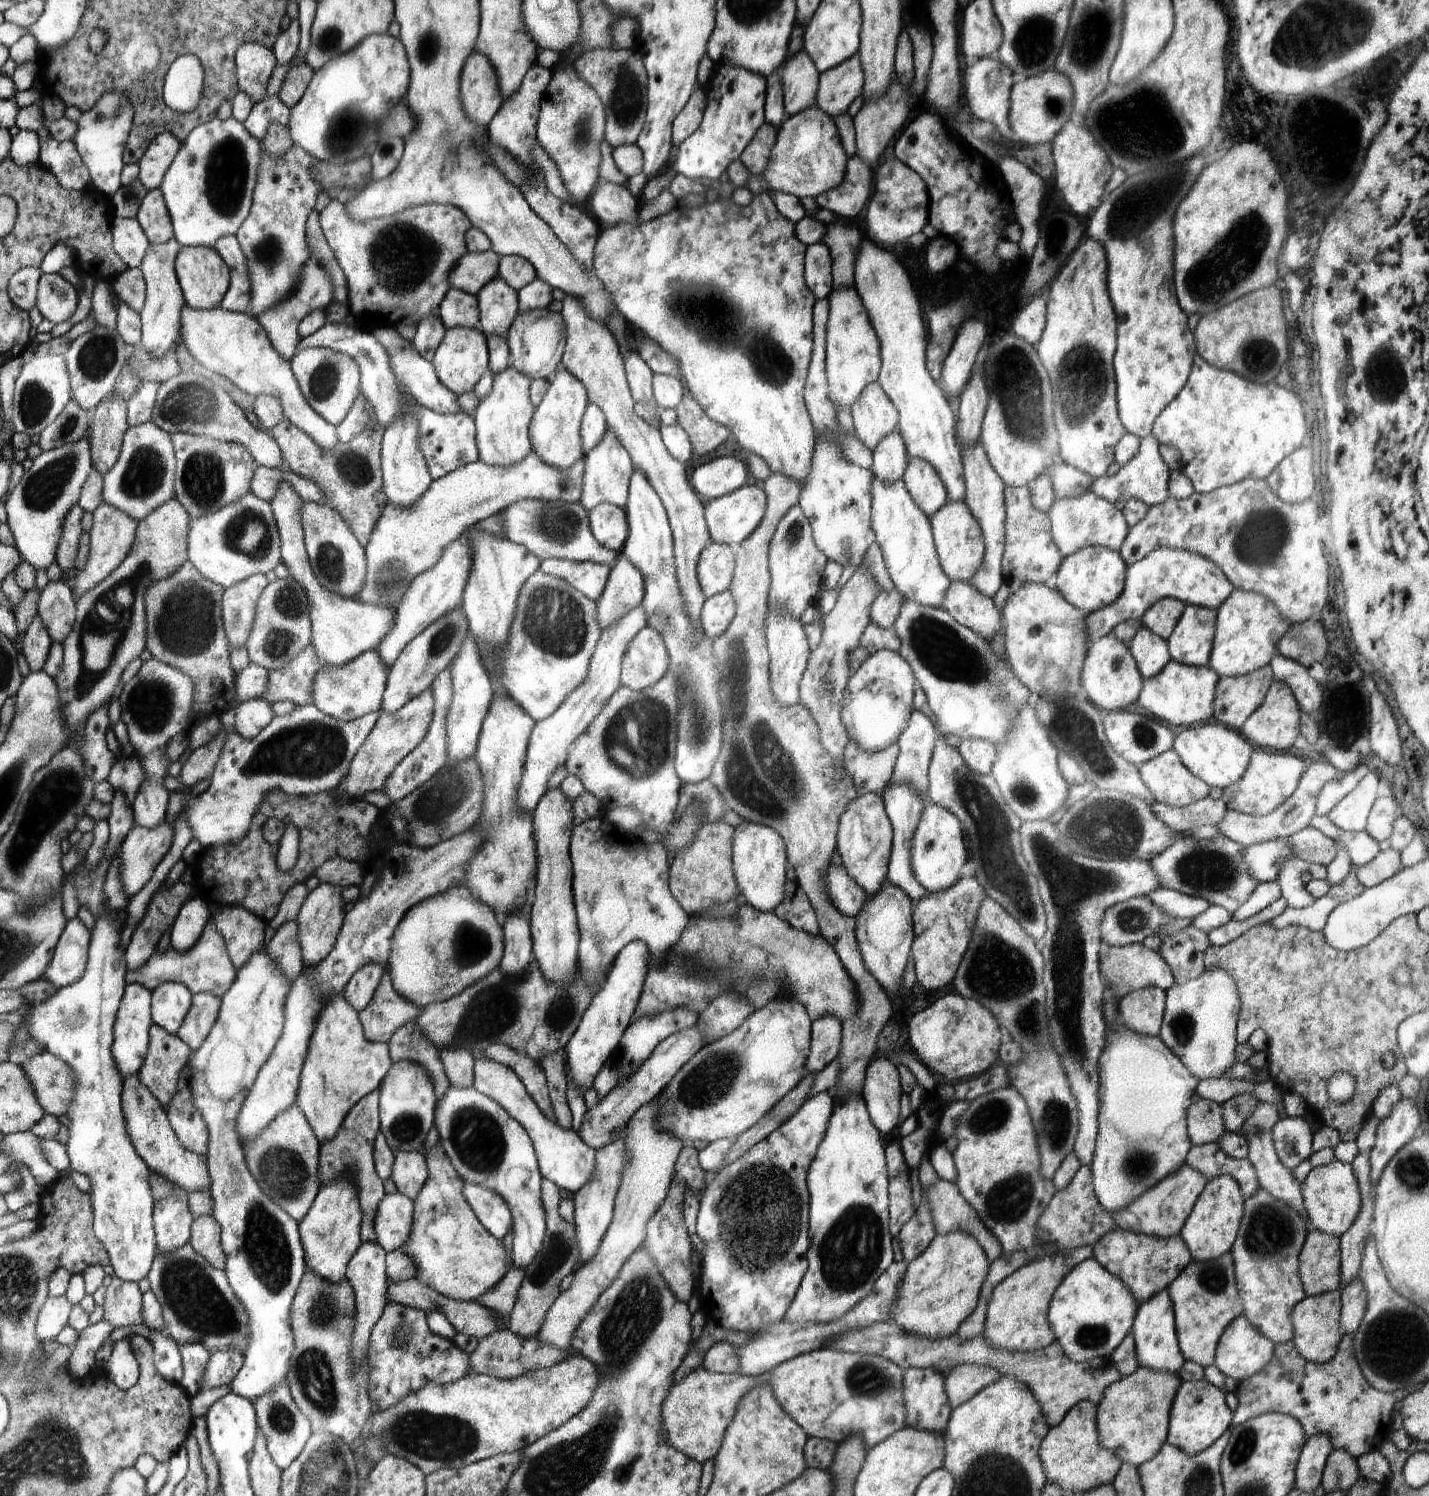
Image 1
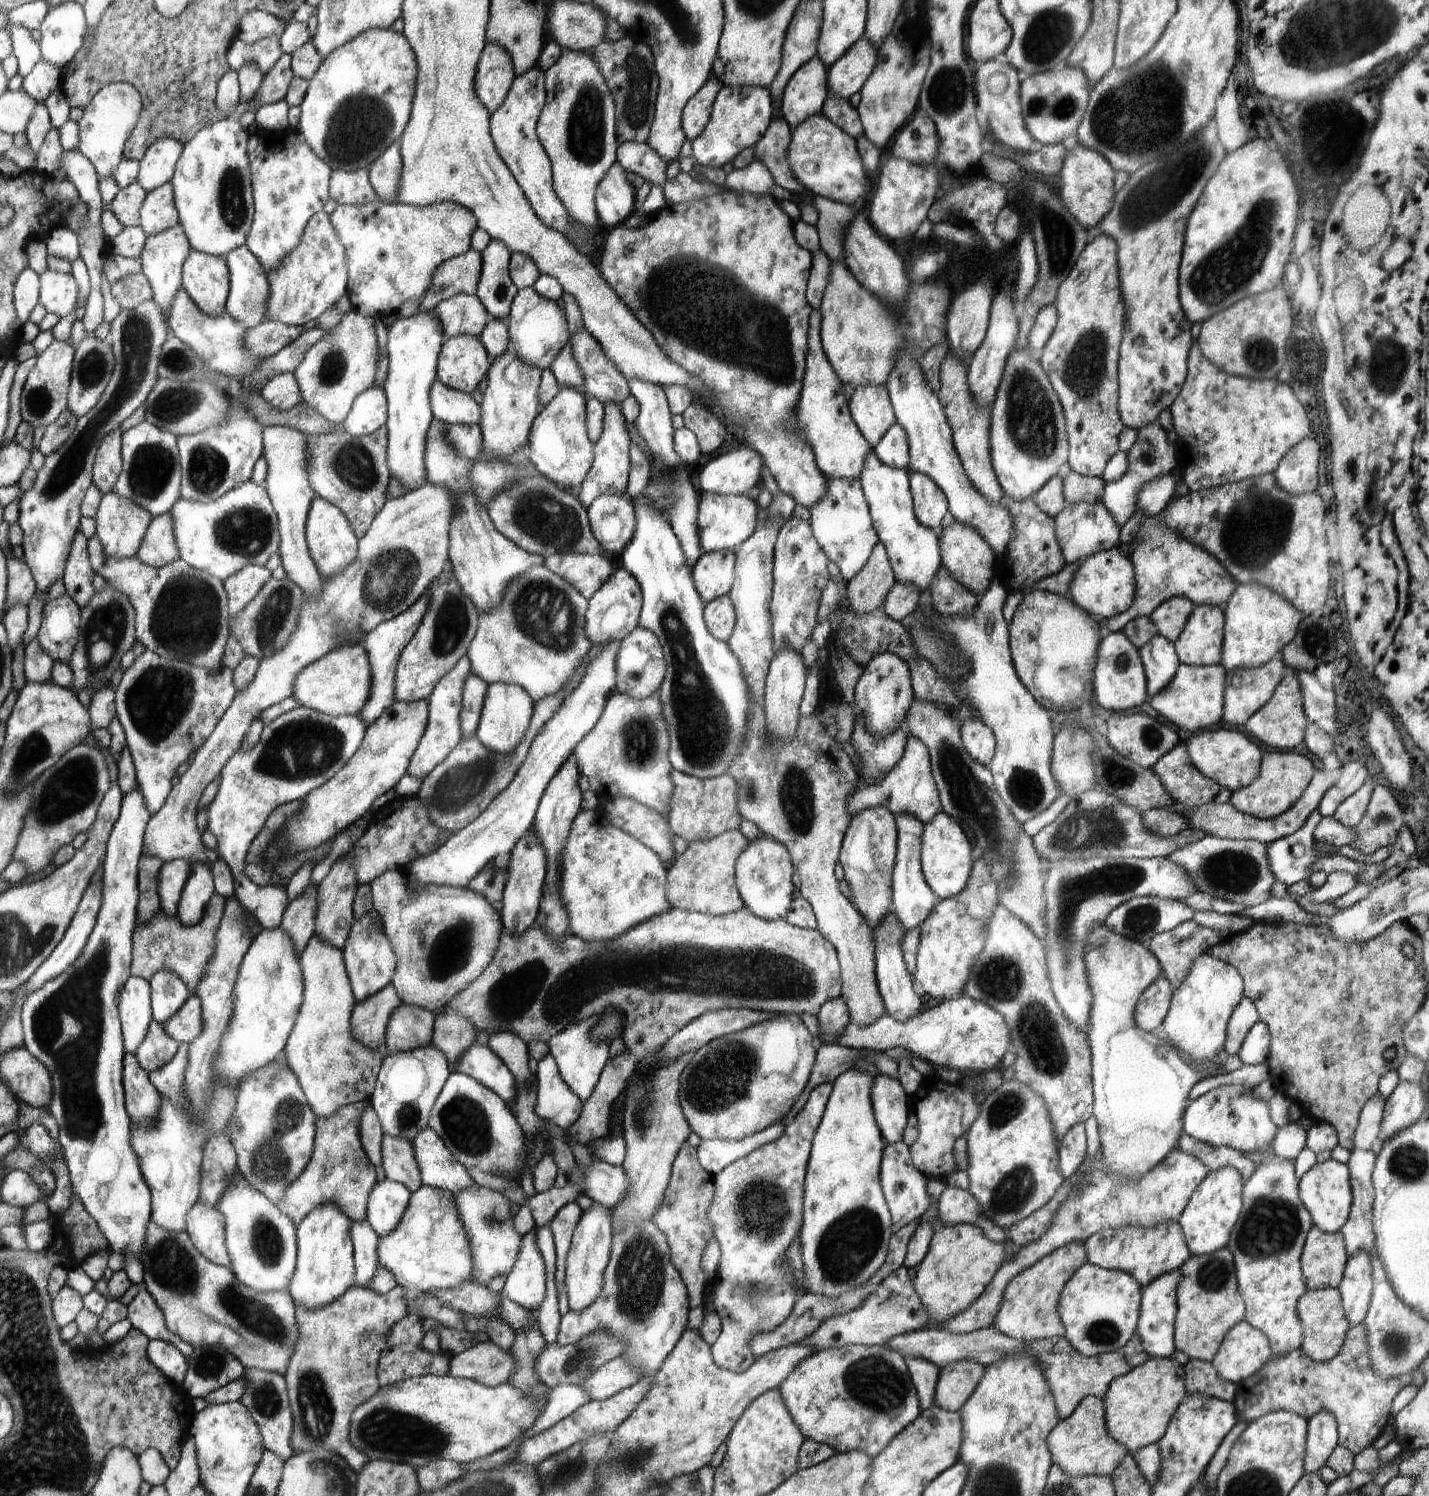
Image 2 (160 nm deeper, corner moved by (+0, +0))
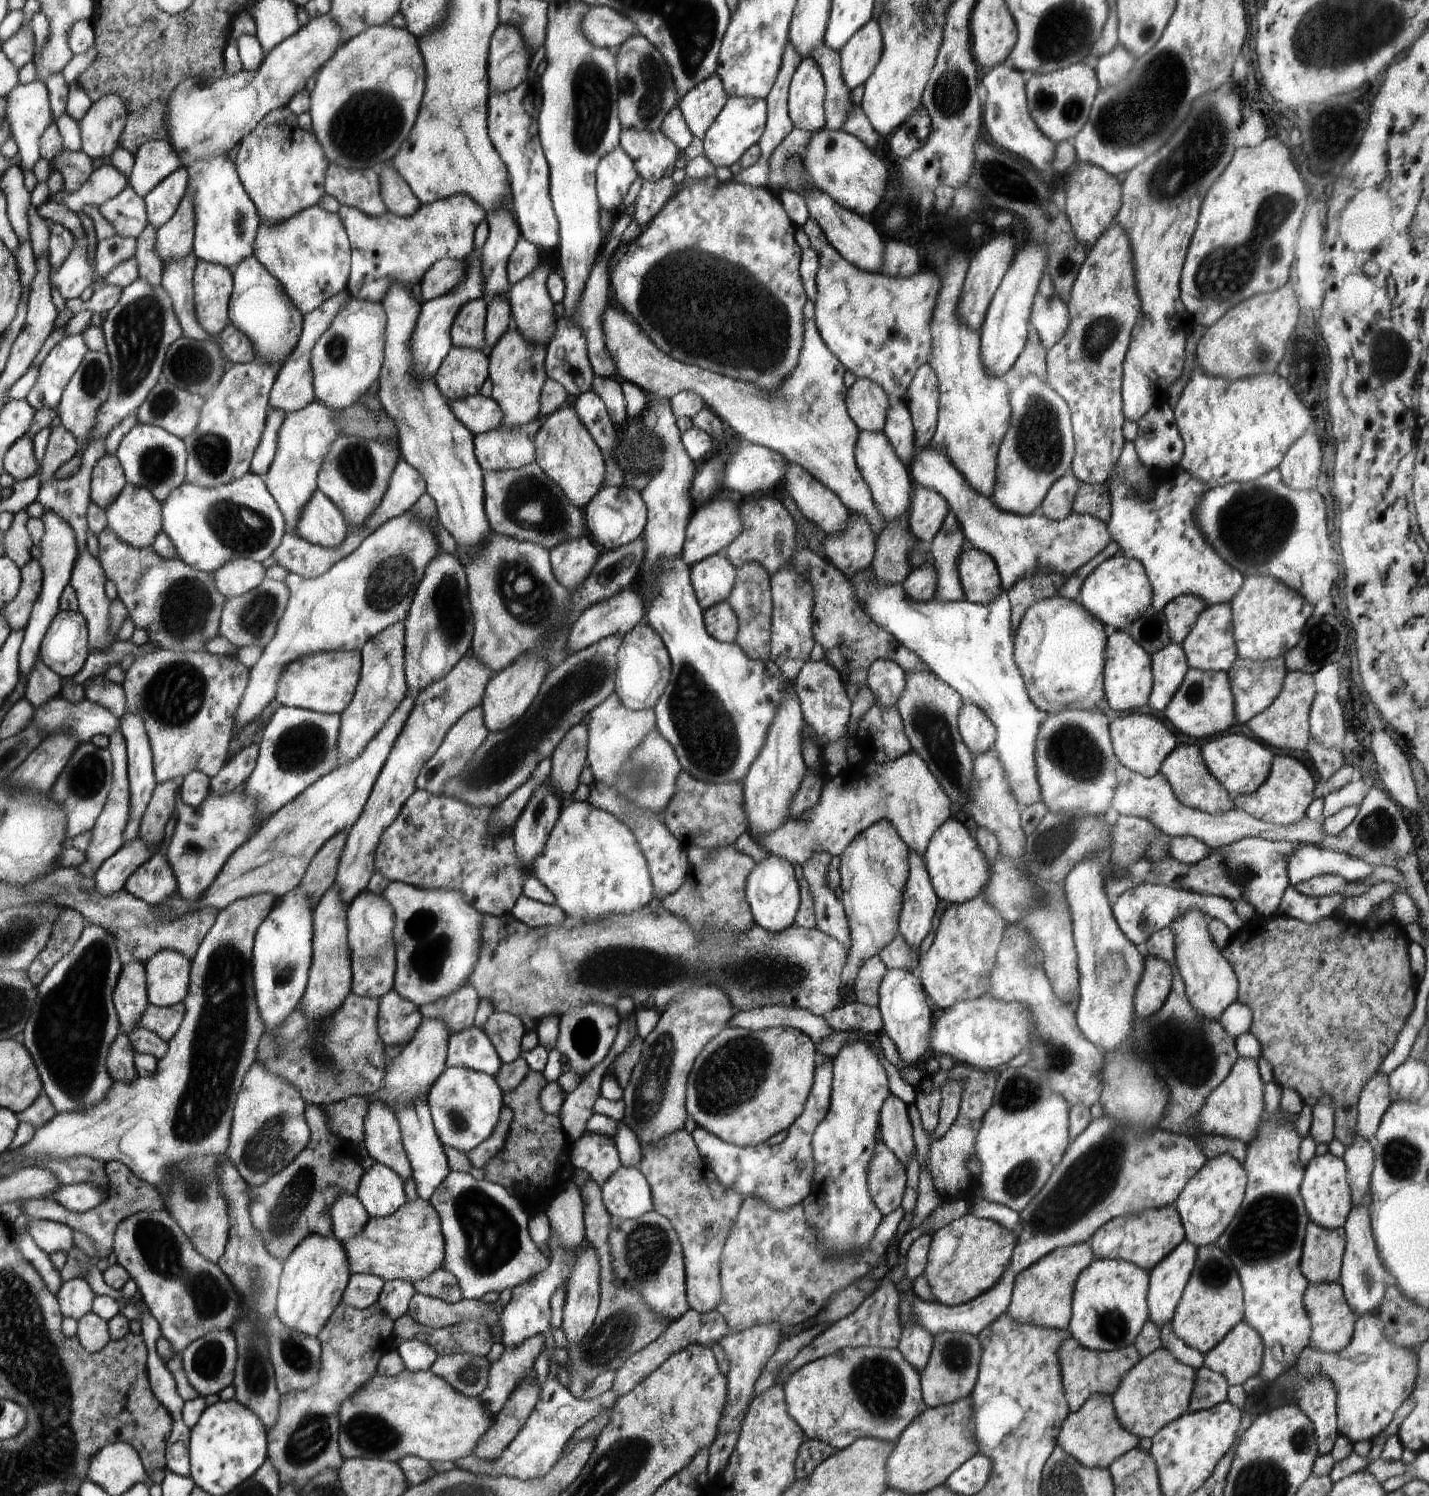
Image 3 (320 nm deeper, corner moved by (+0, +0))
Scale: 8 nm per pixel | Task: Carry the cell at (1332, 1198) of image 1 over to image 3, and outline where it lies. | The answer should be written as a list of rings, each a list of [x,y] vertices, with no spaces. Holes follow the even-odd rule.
[[[1331,1153],[1315,1155],[1304,1170],[1300,1194],[1311,1222],[1326,1230],[1343,1227],[1353,1207],[1346,1164]]]

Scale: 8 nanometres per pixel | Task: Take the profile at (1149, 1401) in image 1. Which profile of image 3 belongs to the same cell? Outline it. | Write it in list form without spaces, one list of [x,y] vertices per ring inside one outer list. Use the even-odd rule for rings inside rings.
[[[1163,1347],[1141,1358],[1138,1364],[1121,1377],[1118,1389],[1112,1396],[1119,1424],[1138,1439],[1152,1439],[1162,1428],[1189,1410],[1195,1374],[1196,1369],[1178,1362]]]

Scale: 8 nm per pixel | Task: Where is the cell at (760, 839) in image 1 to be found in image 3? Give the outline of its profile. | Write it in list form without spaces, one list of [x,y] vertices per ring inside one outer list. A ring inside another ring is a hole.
[[[770,854],[754,864],[754,870],[746,878],[746,900],[752,909],[753,920],[768,932],[782,932],[794,925],[801,905],[801,888],[790,860]]]

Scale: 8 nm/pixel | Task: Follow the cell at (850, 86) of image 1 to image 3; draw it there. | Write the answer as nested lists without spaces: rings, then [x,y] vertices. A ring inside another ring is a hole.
[[[875,20],[860,28],[840,51],[841,76],[849,91],[863,86],[878,65],[883,39]]]

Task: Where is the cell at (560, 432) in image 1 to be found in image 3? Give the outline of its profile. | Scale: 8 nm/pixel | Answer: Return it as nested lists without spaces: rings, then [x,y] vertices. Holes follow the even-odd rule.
[[[572,407],[558,408],[550,416],[546,416],[540,423],[534,444],[535,463],[561,486],[573,504],[585,509],[590,500],[597,497],[603,488],[602,484],[605,484],[606,465],[604,453],[580,421],[577,410]]]

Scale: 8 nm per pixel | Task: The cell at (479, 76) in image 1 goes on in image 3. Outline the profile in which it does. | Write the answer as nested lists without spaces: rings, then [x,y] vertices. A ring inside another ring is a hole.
[[[500,24],[489,43],[489,88],[508,92],[527,78],[531,64],[530,50],[512,24]]]

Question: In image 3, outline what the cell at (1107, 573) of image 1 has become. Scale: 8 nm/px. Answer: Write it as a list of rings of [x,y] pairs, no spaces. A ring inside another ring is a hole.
[[[1123,554],[1113,555],[1103,559],[1096,566],[1096,570],[1086,577],[1077,600],[1102,625],[1112,626],[1115,631],[1121,631],[1151,609],[1152,588],[1146,570],[1138,560],[1127,558]]]

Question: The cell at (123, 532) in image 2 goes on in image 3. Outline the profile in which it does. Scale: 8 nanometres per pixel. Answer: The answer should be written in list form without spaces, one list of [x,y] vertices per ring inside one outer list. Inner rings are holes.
[[[126,484],[118,499],[114,500],[114,503],[110,504],[108,508],[104,508],[104,512],[108,530],[114,532],[118,540],[126,542],[132,548],[142,550],[142,548],[153,547],[154,540],[161,532],[161,504],[158,504],[158,500],[154,498],[153,492],[146,488]]]

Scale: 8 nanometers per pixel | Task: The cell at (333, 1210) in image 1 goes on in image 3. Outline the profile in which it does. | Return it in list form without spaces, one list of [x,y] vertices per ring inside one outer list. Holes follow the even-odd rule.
[[[310,1234],[290,1252],[290,1256],[282,1264],[284,1271],[281,1273],[276,1300],[278,1318],[292,1332],[316,1337],[341,1305],[342,1296],[348,1288],[352,1272],[346,1248],[335,1236],[324,1238],[318,1234]]]

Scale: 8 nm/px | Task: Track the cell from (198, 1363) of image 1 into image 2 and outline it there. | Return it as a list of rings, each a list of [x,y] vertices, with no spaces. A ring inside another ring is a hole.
[[[145,1287],[140,1288],[140,1292],[134,1296],[127,1308],[126,1319],[130,1321],[132,1328],[140,1330],[149,1340],[160,1340],[172,1344],[174,1348],[180,1350],[180,1354],[186,1360],[194,1354],[194,1348],[188,1342],[184,1342],[180,1336],[168,1330],[162,1310]]]

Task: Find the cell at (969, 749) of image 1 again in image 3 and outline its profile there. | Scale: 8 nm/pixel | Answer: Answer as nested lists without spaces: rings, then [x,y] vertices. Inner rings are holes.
[[[963,702],[958,716],[958,729],[964,745],[973,756],[994,748],[996,728],[976,704]]]

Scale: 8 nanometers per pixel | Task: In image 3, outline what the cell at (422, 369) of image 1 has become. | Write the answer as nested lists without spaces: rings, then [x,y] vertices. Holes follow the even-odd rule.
[[[481,395],[448,400],[450,410],[476,436],[501,427],[504,414],[492,397]]]

